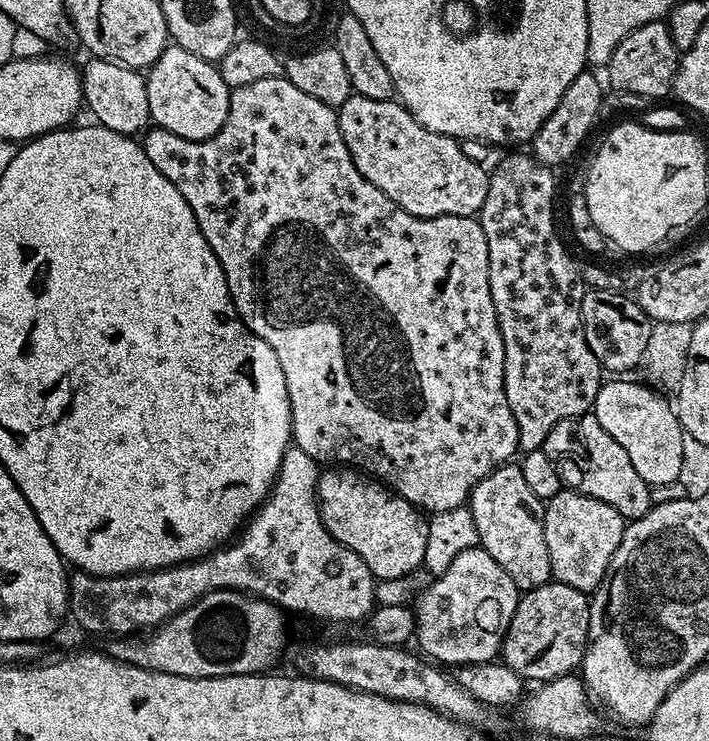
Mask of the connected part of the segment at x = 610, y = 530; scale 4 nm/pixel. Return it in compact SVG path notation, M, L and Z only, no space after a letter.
M561 490L543 508L544 533L553 577L582 593L595 592L608 573L614 550L618 550L624 538L624 517L614 510L614 506L606 506L606 502L598 502L598 498L579 490Z

